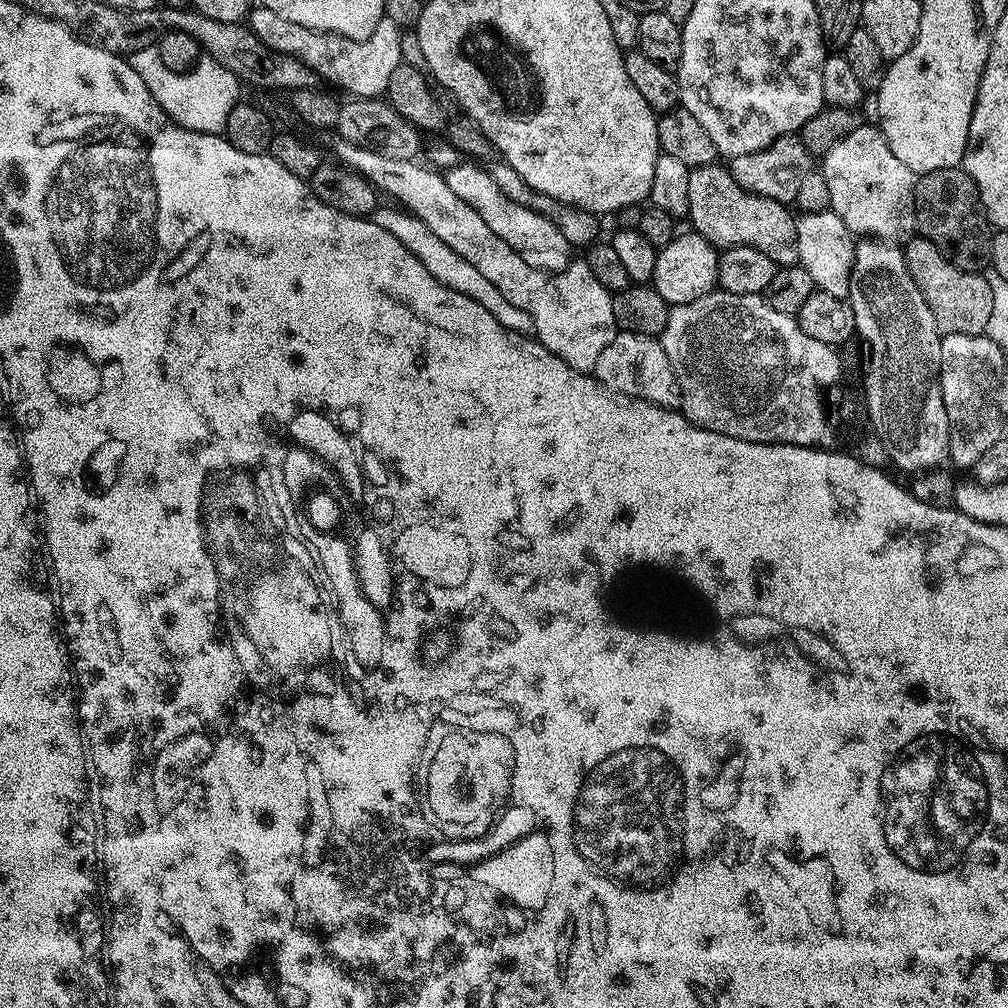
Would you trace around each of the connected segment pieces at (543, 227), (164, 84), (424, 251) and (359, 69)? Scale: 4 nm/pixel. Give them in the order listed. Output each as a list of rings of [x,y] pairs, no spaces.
[[[462,162],[449,169],[446,179],[450,190],[454,190],[454,194],[458,194],[462,202],[466,202],[466,206],[471,206],[482,217],[482,222],[486,222],[486,226],[490,226],[490,230],[494,230],[494,234],[498,234],[498,238],[502,238],[502,242],[510,246],[510,250],[520,255],[522,262],[540,268],[543,272],[566,270],[574,259],[574,249],[566,242],[566,238],[562,238],[558,226],[542,218],[542,214],[534,214],[534,210],[526,210],[526,206],[510,202],[510,198],[506,198],[502,190],[498,190],[498,182],[494,182],[491,173],[482,168],[485,167],[472,162]]]
[[[153,46],[132,53],[127,62],[140,75],[142,82],[146,82],[146,90],[150,90],[165,117],[186,130],[205,132],[211,136],[223,133],[230,110],[234,110],[241,99],[242,82],[233,72],[226,70],[226,66],[211,58],[202,58],[188,72],[175,72],[166,70],[158,50]]]
[[[377,207],[370,217],[371,220],[378,226],[390,230],[390,234],[394,234],[394,238],[398,238],[398,242],[402,242],[402,246],[406,246],[406,250],[410,250],[410,254],[414,254],[414,258],[418,258],[418,262],[422,262],[422,266],[426,266],[426,270],[430,270],[430,274],[434,274],[438,282],[442,282],[442,286],[458,294],[466,294],[466,298],[474,298],[474,302],[486,306],[486,310],[490,310],[490,314],[494,314],[494,318],[498,318],[502,326],[515,332],[535,333],[536,327],[530,314],[526,314],[526,310],[518,310],[518,306],[506,302],[506,298],[502,298],[502,293],[475,266],[470,266],[470,262],[466,262],[462,254],[454,254],[454,250],[450,250],[450,246],[446,246],[446,242],[442,242],[442,238],[438,238],[438,234],[431,232],[419,218],[407,210],[391,207]]]
[[[256,6],[250,13],[250,27],[252,33],[268,48],[298,58],[303,64],[310,66],[317,77],[338,84],[352,98],[383,97],[390,86],[390,74],[394,74],[394,66],[402,63],[402,29],[387,18],[378,22],[370,38],[351,40],[333,32],[315,32],[306,26],[298,26],[298,22],[290,22],[287,18],[274,14],[274,10]]]

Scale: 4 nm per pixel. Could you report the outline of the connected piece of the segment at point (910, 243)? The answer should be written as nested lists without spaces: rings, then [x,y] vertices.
[[[919,234],[913,235],[903,245],[902,251],[906,266],[918,290],[922,290],[922,298],[926,298],[926,306],[930,306],[930,314],[934,314],[934,322],[938,322],[941,333],[971,336],[987,333],[990,310],[994,310],[994,294],[987,275],[959,269],[939,252],[934,242]]]

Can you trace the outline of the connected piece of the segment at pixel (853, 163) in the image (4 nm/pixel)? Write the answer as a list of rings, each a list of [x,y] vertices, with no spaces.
[[[861,123],[842,142],[834,146],[822,157],[822,171],[826,178],[826,187],[830,190],[831,211],[846,222],[853,234],[860,238],[871,238],[885,242],[904,242],[916,232],[915,222],[915,184],[917,173],[911,172],[906,162],[894,158],[894,150],[886,142],[884,133],[879,127]]]

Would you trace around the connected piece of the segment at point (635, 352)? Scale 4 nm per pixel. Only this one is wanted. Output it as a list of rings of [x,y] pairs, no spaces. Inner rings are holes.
[[[617,331],[614,342],[610,342],[598,357],[594,375],[618,394],[633,396],[663,408],[680,408],[680,387],[674,366],[670,366],[670,358],[666,358],[666,350],[655,336]]]

